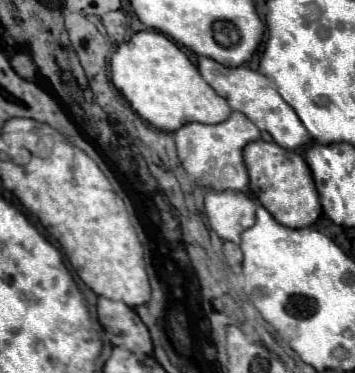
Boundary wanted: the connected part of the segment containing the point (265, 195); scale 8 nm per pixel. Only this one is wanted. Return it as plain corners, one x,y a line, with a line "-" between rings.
252,141
244,147
244,163
250,175
252,195
270,211
278,223
298,229
312,225
320,217
320,199
310,167
298,153
286,151
276,143

